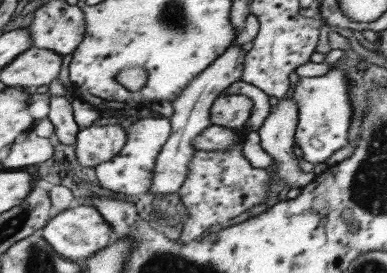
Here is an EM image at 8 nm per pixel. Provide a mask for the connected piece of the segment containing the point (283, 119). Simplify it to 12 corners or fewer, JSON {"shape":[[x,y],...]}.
{"shape":[[278,99],[257,129],[272,158],[276,183],[302,188],[292,152],[297,124],[293,99]]}

